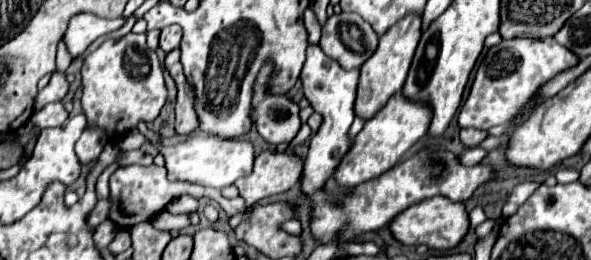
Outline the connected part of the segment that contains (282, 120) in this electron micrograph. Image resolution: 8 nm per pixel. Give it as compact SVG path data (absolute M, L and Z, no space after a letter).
M266 62L256 76L254 96L252 96L252 122L258 134L268 144L290 142L300 130L298 104L294 104L286 94L270 94L268 80L274 72L274 64Z

